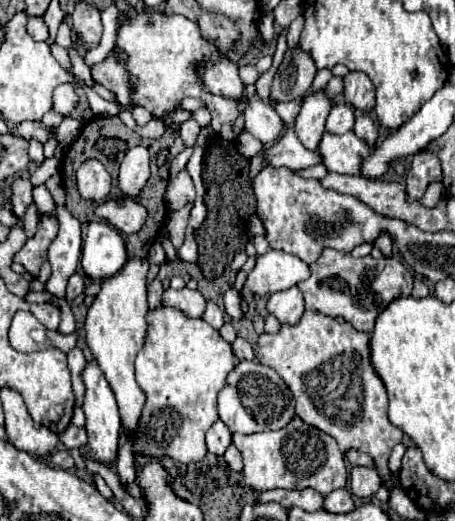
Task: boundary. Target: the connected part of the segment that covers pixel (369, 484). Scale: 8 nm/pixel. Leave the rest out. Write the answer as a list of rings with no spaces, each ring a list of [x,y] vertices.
[[[356,466],[350,472],[350,492],[356,498],[372,498],[378,488],[382,486],[382,480],[374,468]]]

